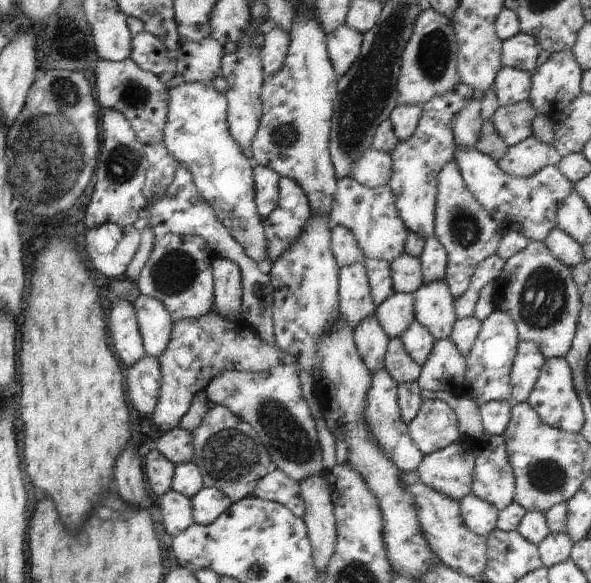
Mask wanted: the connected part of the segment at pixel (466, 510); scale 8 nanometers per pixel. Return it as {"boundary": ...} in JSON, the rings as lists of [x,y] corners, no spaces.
{"boundary":[[[472,493],[460,501],[460,510],[467,529],[478,536],[487,537],[497,528],[500,511]]]}

